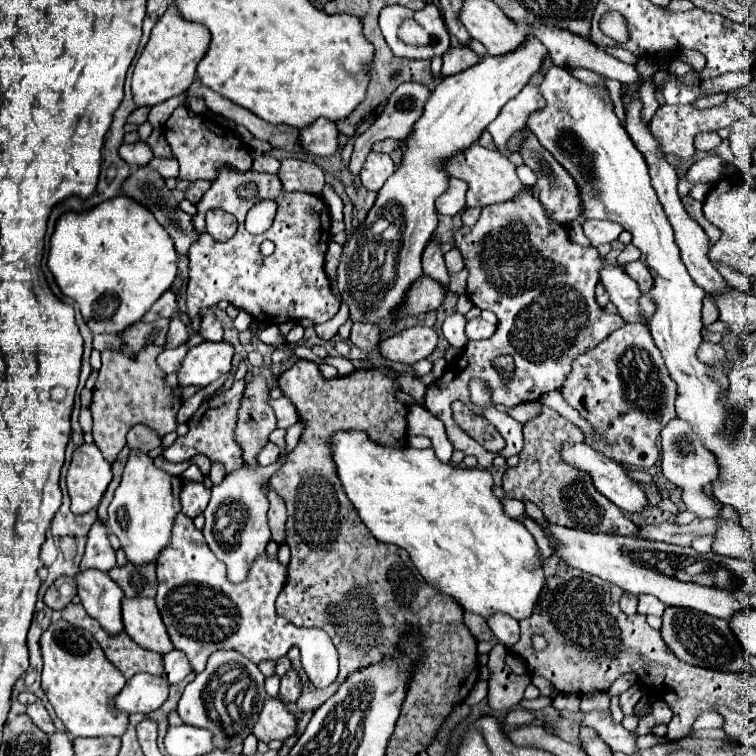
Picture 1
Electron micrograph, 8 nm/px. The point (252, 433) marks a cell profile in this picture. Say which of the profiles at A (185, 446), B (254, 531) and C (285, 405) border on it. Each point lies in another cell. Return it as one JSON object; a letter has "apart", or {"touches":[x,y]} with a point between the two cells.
{"A":{"touches":[236,425]},"B":{"touches":[250,464]},"C":{"touches":[273,412]}}

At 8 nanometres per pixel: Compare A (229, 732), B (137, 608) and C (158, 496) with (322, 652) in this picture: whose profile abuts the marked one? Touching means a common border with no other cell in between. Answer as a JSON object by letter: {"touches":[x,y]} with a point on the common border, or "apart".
{"A":{"touches":[227,649]},"B":{"touches":[163,624]},"C":{"touches":[170,537]}}

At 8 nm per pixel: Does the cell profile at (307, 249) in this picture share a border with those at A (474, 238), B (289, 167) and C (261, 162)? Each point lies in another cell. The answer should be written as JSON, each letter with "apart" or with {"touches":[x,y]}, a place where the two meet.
{"A":"apart","B":{"touches":[295,190]},"C":{"touches":[262,172]}}

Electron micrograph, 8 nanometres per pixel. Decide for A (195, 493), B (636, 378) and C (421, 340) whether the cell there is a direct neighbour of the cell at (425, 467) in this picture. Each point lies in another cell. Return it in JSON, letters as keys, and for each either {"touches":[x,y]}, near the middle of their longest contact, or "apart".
{"A":"apart","B":"apart","C":"apart"}

